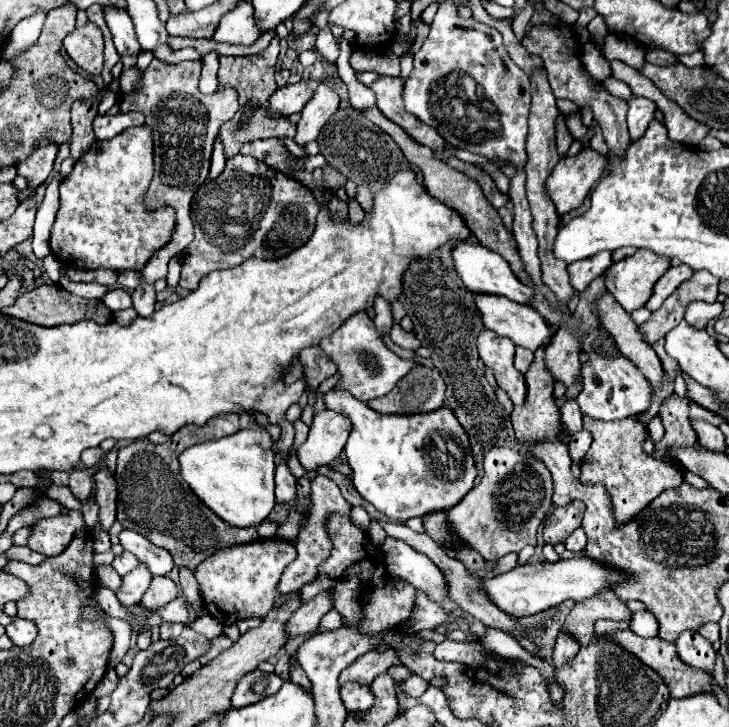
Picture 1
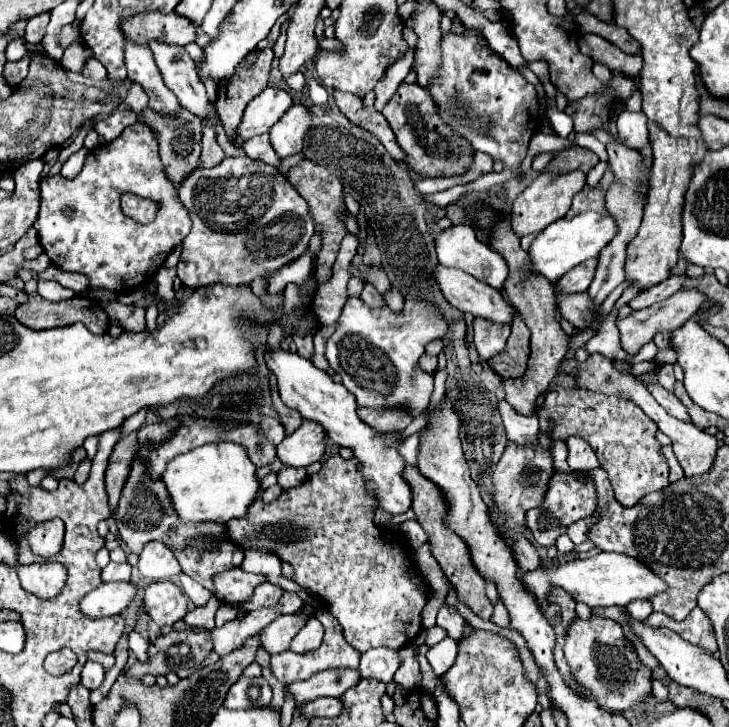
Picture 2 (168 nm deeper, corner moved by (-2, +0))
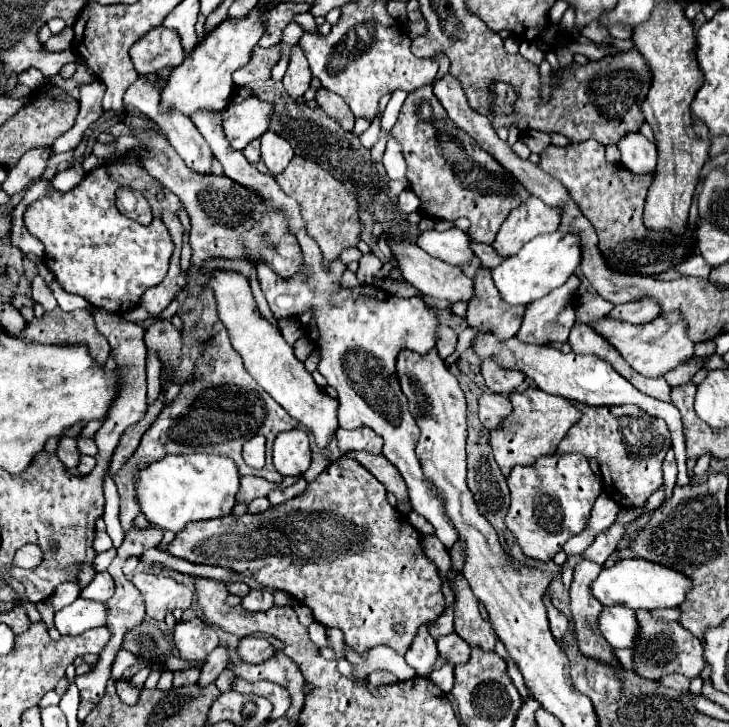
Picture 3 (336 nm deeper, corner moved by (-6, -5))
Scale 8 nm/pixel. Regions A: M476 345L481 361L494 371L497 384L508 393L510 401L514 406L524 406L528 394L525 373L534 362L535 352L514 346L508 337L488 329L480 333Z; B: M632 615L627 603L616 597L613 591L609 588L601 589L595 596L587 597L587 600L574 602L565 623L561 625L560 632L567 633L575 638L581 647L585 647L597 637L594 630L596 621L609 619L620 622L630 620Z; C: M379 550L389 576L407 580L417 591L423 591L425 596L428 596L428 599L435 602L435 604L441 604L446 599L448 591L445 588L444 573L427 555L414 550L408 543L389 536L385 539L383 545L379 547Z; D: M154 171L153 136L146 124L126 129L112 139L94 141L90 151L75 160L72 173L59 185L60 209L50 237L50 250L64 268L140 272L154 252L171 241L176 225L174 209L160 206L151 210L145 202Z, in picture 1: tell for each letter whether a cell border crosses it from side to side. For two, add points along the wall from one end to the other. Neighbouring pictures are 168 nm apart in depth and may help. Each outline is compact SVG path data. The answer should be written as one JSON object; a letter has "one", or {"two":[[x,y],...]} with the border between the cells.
{"A":{"two":[[517,347],[514,354],[514,363],[524,373]]},"B":"one","C":"one","D":"one"}

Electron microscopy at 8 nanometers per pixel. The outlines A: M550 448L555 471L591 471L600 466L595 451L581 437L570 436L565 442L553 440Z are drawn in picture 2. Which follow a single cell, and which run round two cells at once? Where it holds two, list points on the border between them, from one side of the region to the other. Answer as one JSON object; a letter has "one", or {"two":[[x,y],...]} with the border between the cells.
{"A":{"two":[[565,441],[566,462],[569,469]]}}

